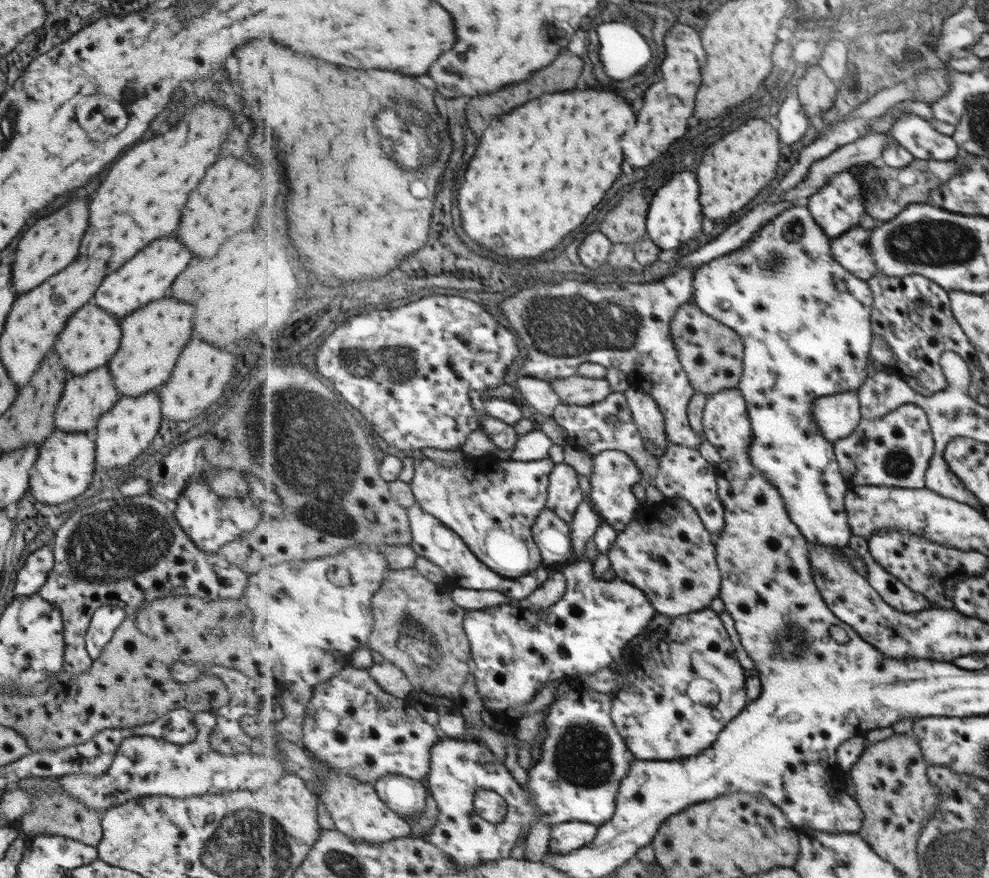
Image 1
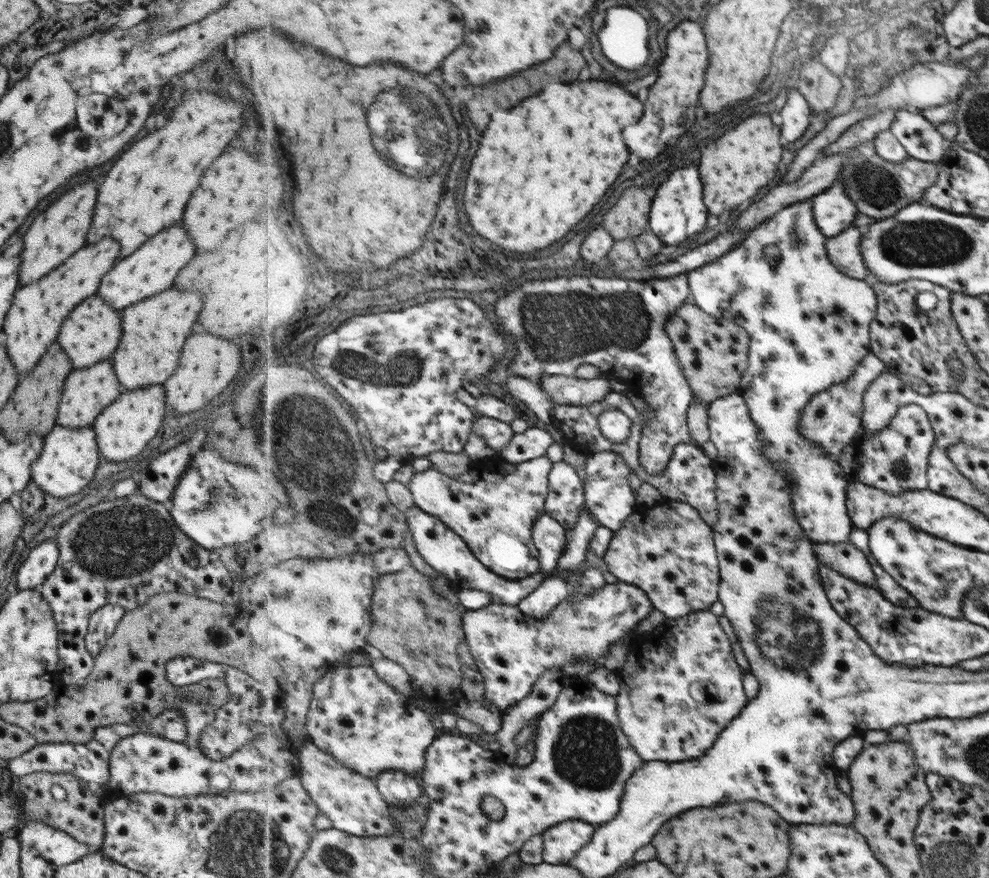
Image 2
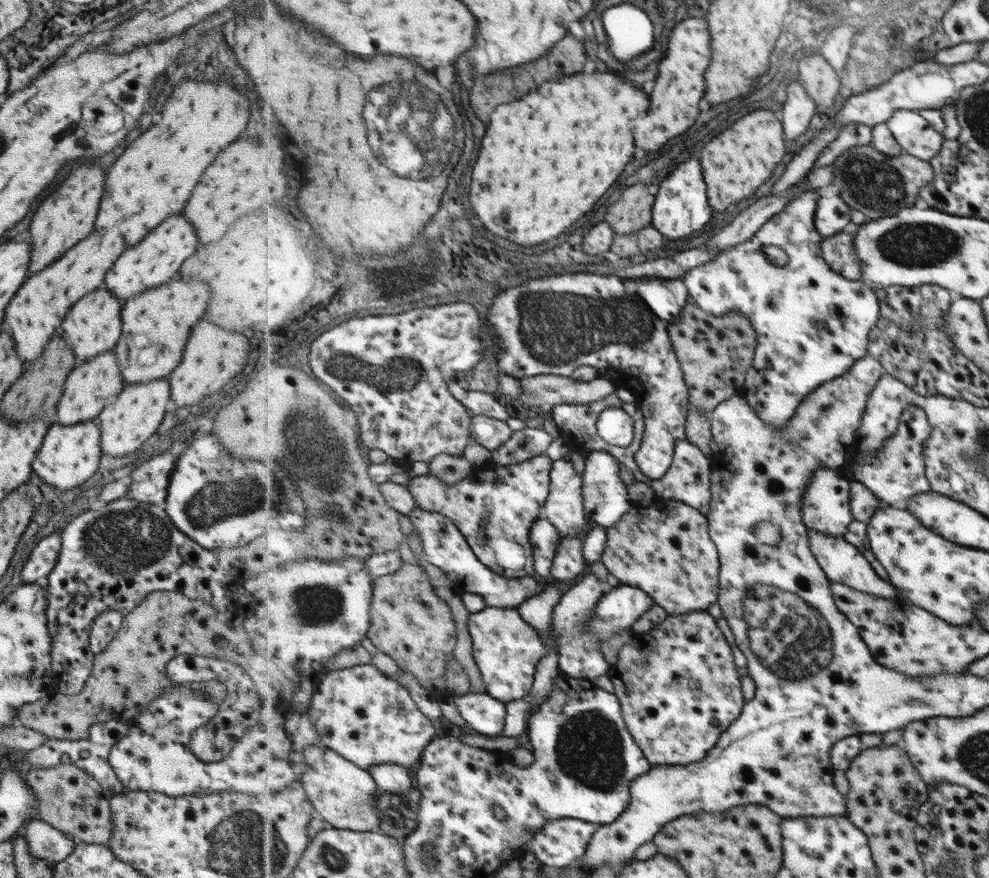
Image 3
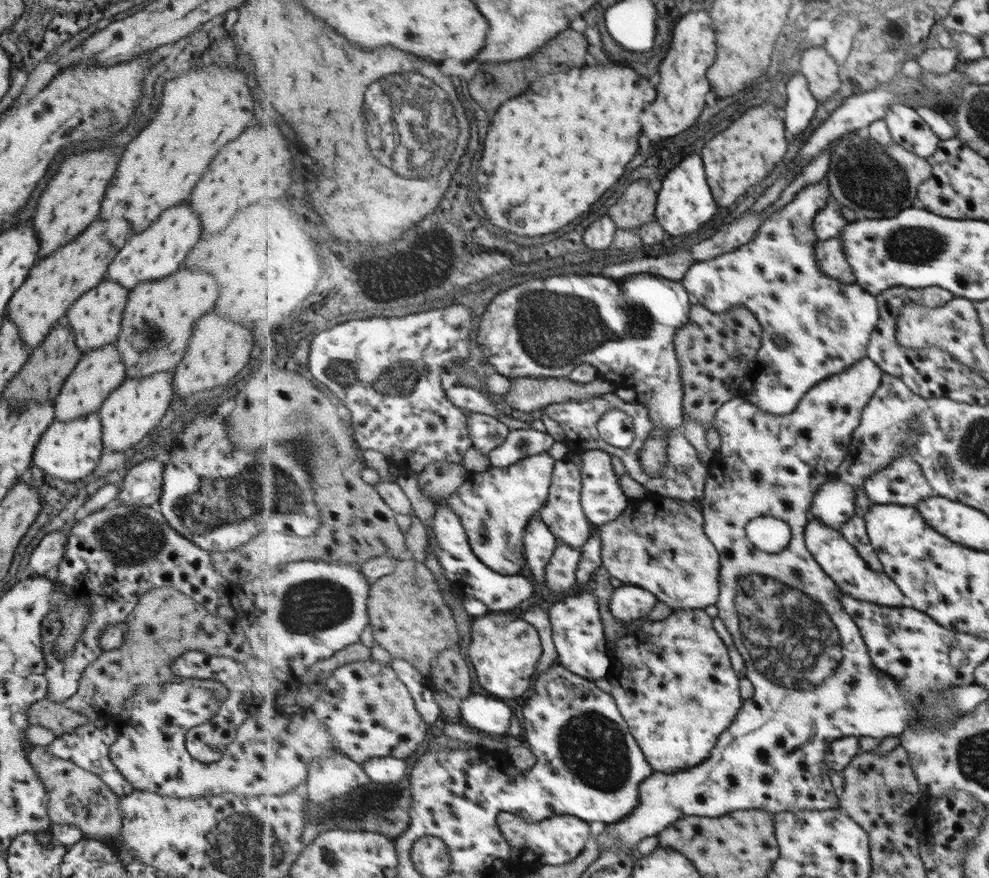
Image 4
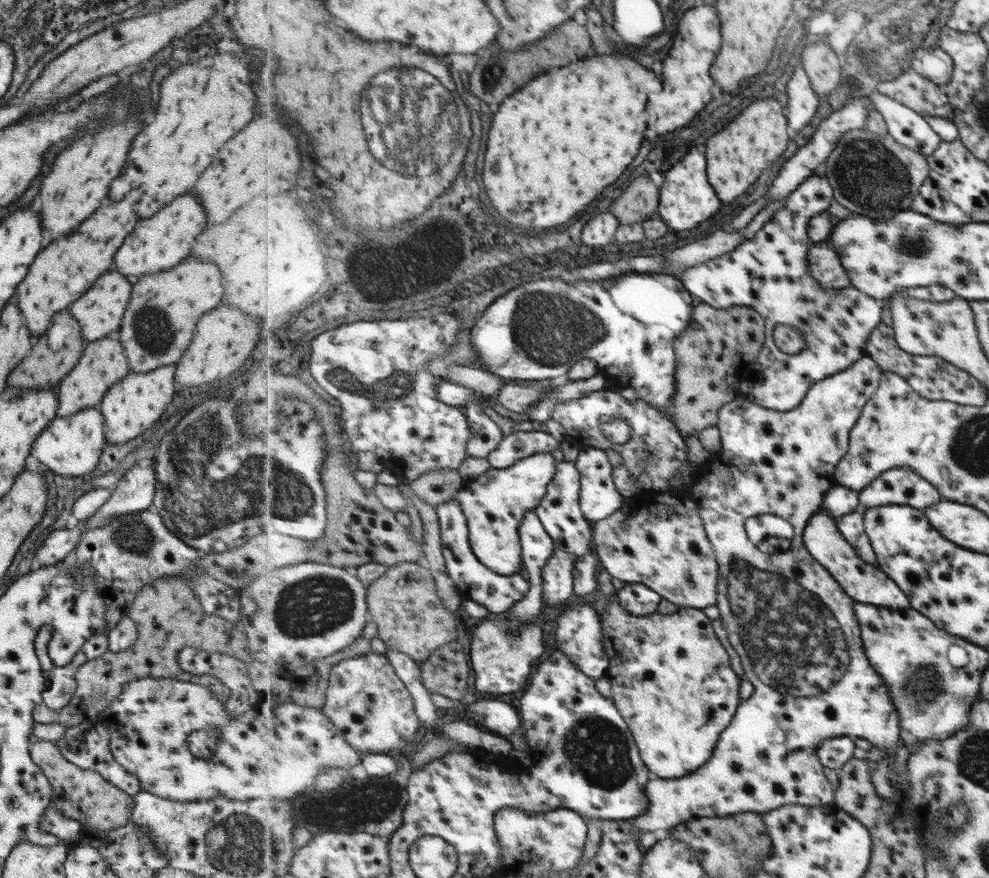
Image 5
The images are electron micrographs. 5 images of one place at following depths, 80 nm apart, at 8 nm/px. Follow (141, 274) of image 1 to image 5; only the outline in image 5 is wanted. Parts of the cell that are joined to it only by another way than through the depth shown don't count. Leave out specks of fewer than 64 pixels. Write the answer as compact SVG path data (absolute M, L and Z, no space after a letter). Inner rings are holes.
M181 194L179 198L173 198L163 210L155 212L151 218L145 218L139 222L139 226L133 228L131 234L123 240L117 254L113 256L113 266L124 277L135 280L135 276L141 274L153 274L157 270L167 270L181 262L189 248L195 242L195 236L205 228L205 212L195 194Z

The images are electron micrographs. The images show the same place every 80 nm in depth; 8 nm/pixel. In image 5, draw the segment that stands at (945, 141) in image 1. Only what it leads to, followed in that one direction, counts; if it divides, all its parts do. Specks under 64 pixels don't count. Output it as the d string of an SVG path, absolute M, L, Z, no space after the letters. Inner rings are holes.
M875 90L870 94L877 109L885 119L888 132L901 144L928 157L937 148L940 138L927 124L927 119L902 102Z

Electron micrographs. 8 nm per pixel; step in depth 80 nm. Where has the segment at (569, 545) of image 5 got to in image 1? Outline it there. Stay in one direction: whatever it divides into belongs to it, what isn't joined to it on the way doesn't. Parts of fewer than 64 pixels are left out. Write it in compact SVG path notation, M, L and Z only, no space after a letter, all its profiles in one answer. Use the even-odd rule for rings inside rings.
M565 462L556 463L550 474L550 489L546 508L555 511L569 524L581 503L587 499L579 486L579 473Z

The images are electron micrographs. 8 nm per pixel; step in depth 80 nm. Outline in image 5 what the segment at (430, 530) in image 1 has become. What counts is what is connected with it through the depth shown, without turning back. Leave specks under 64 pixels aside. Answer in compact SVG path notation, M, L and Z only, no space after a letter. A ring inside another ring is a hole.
M454 497L445 504L437 507L442 532L443 552L451 578L460 590L460 594L467 599L474 600L486 606L492 616L504 615L530 592L530 581L525 573L512 575L502 575L497 571L492 571L485 566L474 553L470 541L470 528L467 515L463 512L461 501Z

